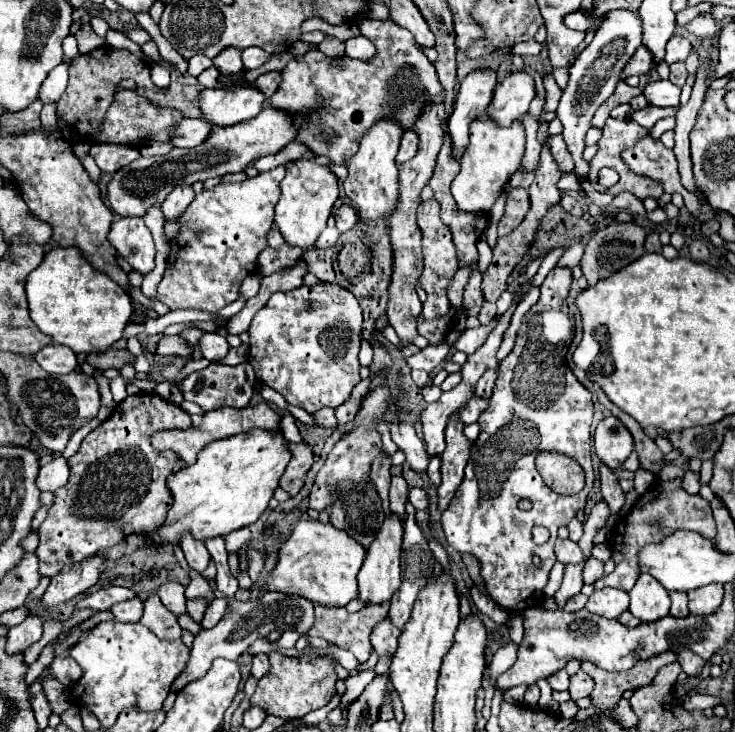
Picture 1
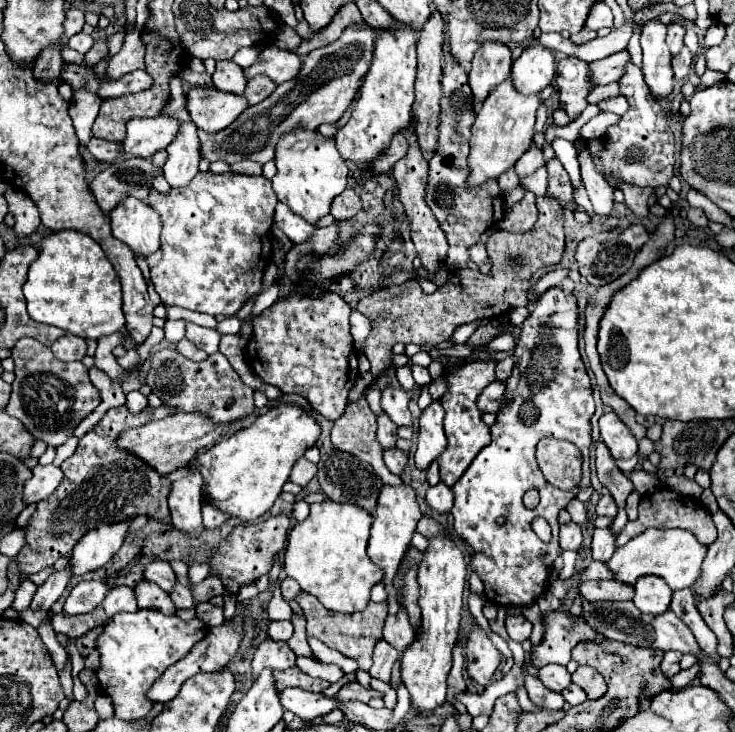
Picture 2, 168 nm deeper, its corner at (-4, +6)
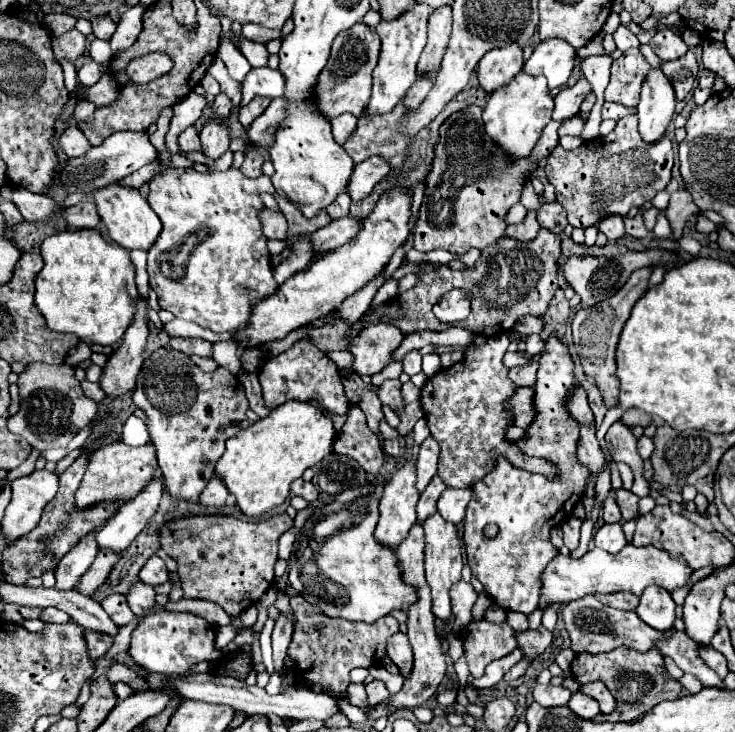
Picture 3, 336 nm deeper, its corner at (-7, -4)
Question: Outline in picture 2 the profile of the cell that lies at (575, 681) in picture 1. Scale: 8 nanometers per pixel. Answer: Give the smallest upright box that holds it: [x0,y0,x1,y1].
[572,666,606,698]

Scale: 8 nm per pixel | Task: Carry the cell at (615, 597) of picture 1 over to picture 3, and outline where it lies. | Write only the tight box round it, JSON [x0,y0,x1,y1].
[597,592,639,610]

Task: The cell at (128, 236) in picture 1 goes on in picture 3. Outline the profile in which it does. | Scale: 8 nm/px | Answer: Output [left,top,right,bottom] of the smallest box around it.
[93,182,161,250]

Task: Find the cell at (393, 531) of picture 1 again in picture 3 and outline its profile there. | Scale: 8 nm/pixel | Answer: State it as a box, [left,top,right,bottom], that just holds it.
[375,417,430,550]

